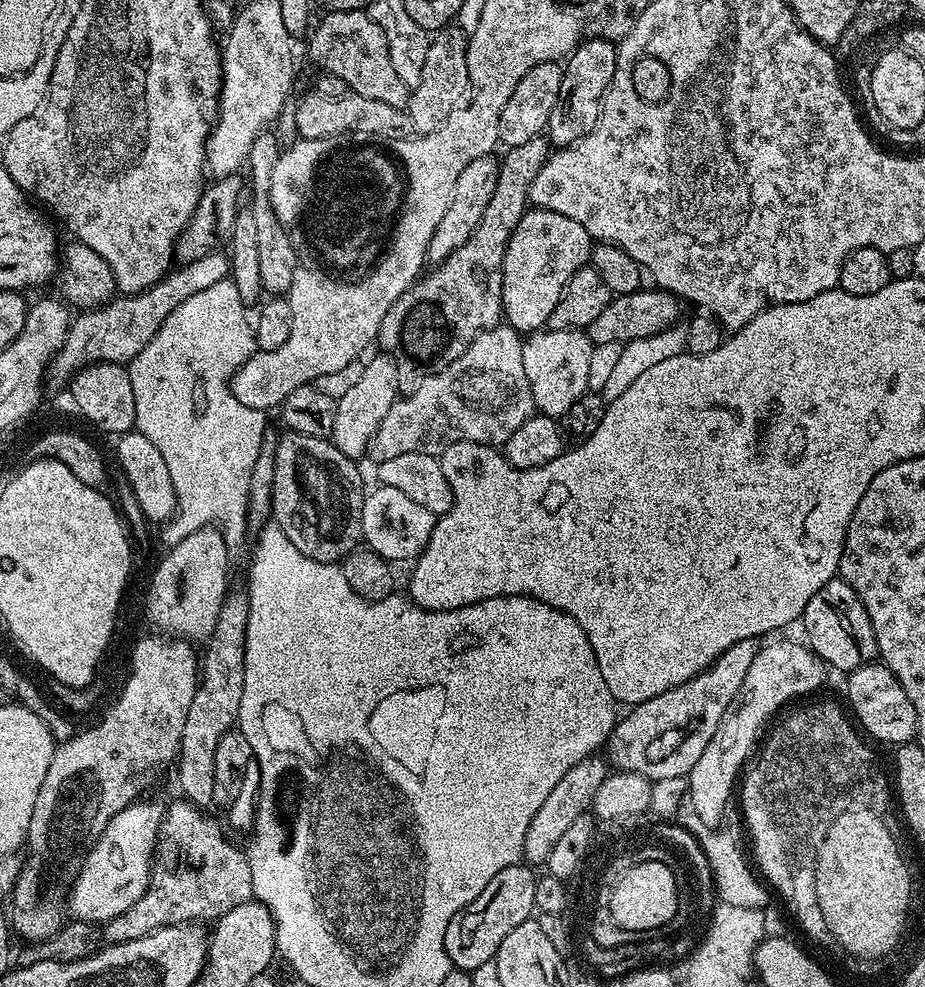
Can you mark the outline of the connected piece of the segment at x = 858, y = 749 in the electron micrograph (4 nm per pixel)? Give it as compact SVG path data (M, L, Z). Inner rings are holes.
M812 704L809 708L800 708L793 716L786 717L773 730L764 749L762 744L759 749L760 757L759 752L755 757L756 765L743 773L742 783L738 788L738 800L740 796L744 820L748 823L746 832L750 837L750 848L756 851L758 859L768 860L768 864L758 868L759 875L771 885L774 892L776 887L777 894L784 899L785 906L792 911L801 930L810 939L829 945L833 943L833 939L826 926L826 918L822 918L822 906L818 906L816 893L816 859L834 818L853 807L852 796L856 796L860 788L874 788L872 752L864 745L865 737L854 727L845 709L841 708L836 704Z

